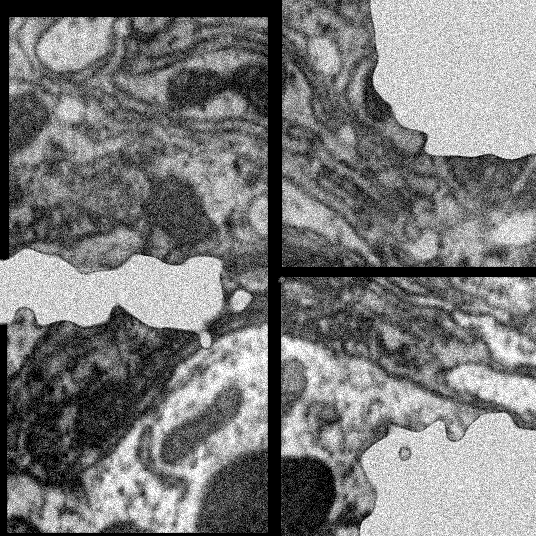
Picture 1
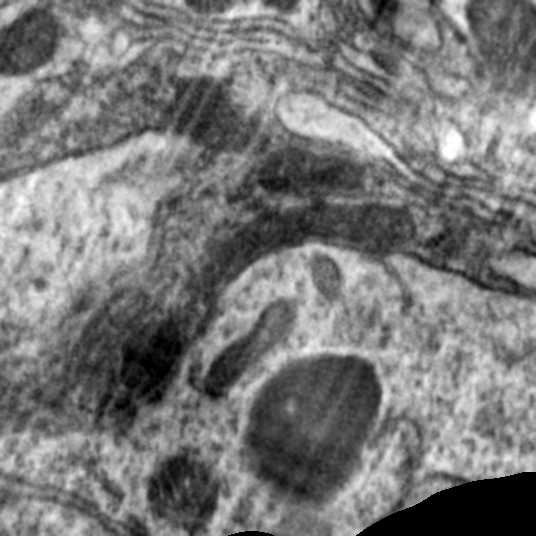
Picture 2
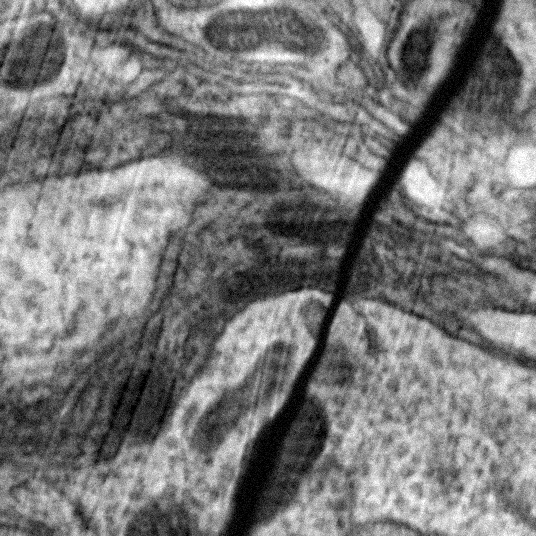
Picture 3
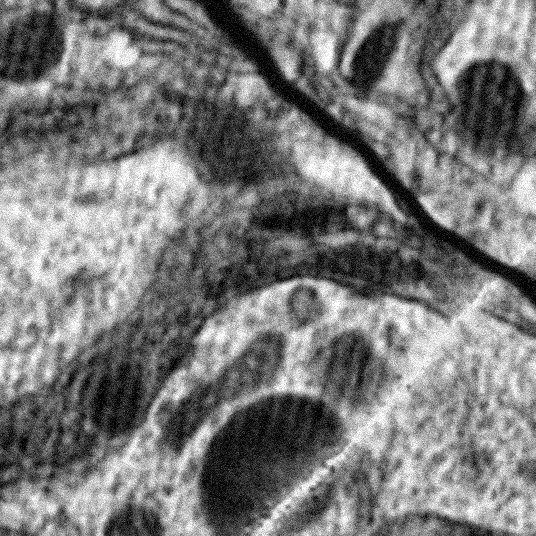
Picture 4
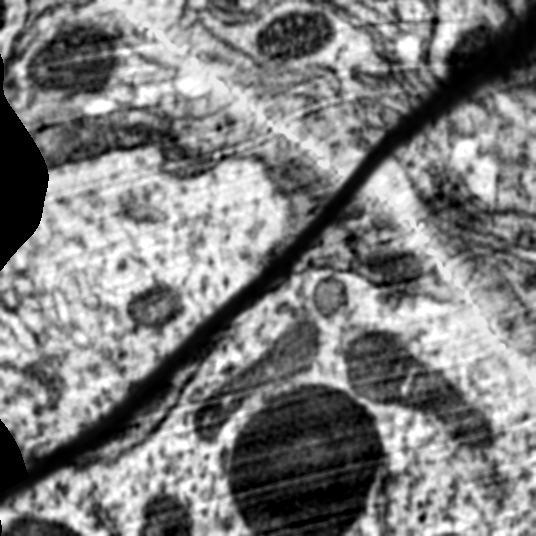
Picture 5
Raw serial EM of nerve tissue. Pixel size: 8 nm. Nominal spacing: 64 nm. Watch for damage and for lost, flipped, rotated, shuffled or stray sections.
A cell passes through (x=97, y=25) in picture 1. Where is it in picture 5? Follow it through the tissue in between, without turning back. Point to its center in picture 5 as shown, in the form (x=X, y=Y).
(x=149, y=0)

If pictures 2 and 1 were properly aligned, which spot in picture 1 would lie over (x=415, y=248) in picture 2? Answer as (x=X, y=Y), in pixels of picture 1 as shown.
(x=380, y=356)

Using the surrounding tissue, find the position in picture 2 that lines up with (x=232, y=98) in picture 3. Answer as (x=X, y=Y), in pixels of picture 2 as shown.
(x=217, y=60)

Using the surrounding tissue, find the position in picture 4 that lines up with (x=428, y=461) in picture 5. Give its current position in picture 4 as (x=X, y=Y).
(x=402, y=444)

